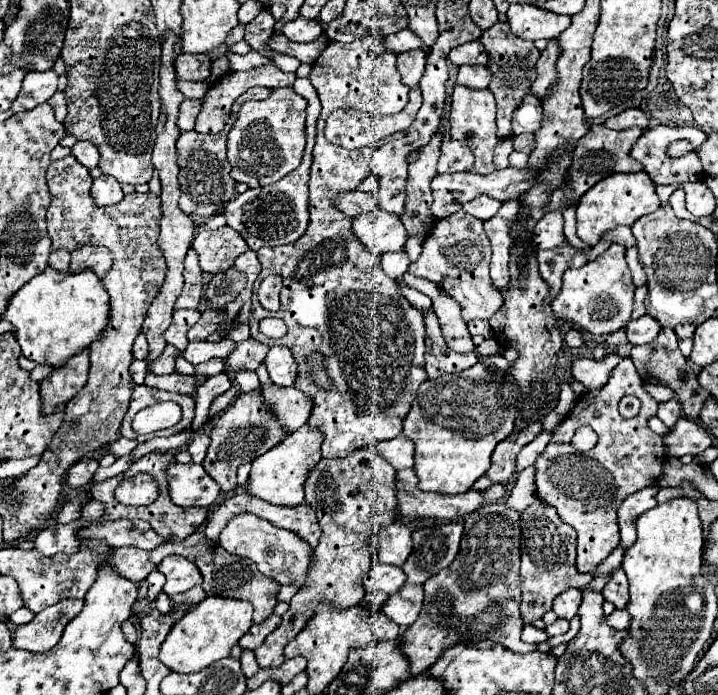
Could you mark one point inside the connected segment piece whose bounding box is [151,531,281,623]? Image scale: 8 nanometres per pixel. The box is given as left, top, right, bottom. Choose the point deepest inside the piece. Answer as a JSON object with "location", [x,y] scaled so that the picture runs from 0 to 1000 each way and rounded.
{"location":[313,827]}

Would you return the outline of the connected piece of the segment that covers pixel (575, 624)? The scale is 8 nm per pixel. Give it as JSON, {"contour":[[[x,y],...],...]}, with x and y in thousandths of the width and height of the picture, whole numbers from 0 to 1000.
{"contour":[[[802,885],[794,894],[794,904],[790,911],[781,912],[779,915],[767,917],[765,919],[765,925],[767,925],[767,931],[773,931],[773,928],[779,928],[779,925],[784,925],[786,922],[795,922],[808,905],[808,891],[806,886]]]}

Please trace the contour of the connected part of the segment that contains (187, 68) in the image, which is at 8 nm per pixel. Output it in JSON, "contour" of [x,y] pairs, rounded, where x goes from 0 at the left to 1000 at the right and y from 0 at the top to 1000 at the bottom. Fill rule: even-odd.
{"contour":[[[252,76],[247,82],[247,108],[249,114],[263,114],[263,117],[283,117],[291,111],[291,85],[288,79],[263,79]]]}

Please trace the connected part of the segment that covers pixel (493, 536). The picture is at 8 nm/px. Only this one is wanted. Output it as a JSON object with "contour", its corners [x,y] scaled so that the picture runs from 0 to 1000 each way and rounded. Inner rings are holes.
{"contour":[[[678,724],[648,744],[648,764],[642,773],[642,790],[634,807],[611,822],[609,827],[592,836],[592,865],[584,891],[561,911],[561,940],[570,945],[572,968],[584,971],[589,960],[606,954],[606,942],[617,937],[617,931],[628,931],[634,925],[662,925],[662,919],[687,919],[717,940],[740,940],[748,937],[748,928],[734,928],[726,922],[728,891],[723,885],[726,868],[726,845],[723,845],[723,801],[726,801],[726,738],[709,732],[703,724]]]}

